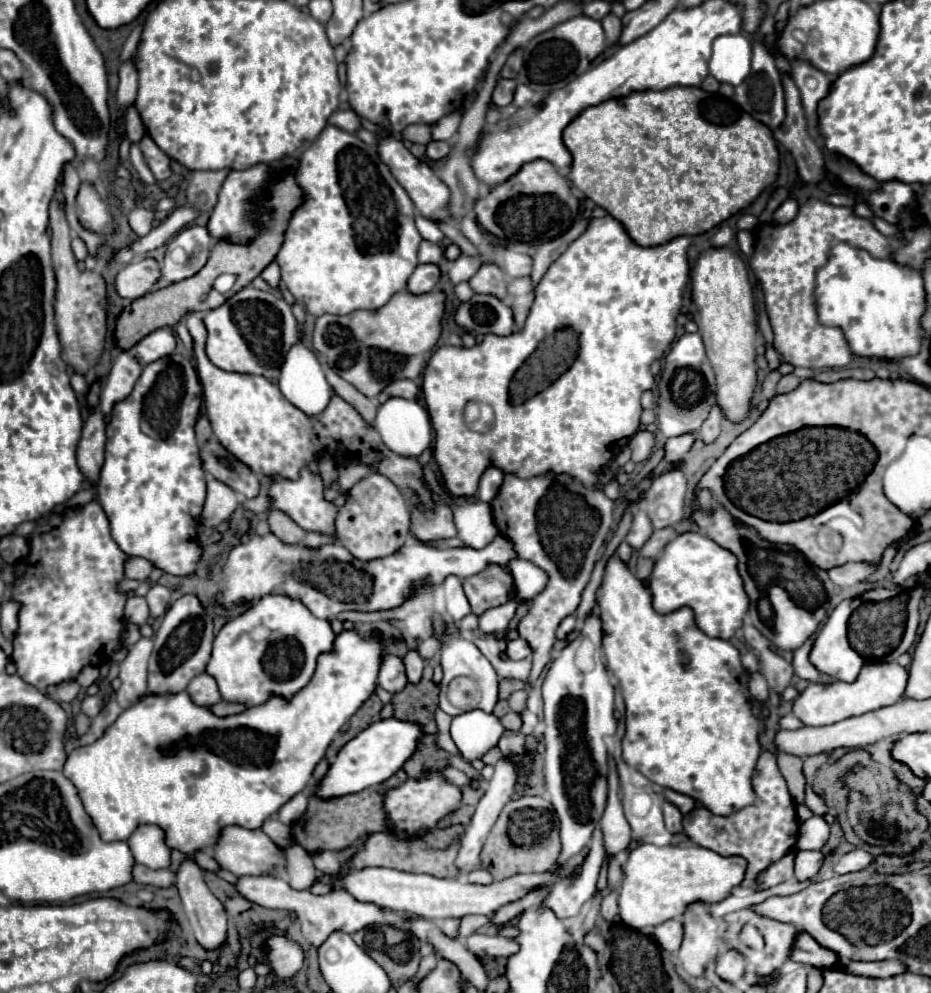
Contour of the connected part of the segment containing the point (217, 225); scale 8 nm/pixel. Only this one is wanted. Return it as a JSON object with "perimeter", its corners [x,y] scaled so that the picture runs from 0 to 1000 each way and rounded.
{"perimeter":[[[277,164],[273,168],[266,168],[264,172],[247,172],[247,176],[243,178],[238,190],[236,190],[236,196],[234,196],[234,206],[232,210],[228,212],[226,217],[226,223],[223,223],[223,233],[228,239],[232,241],[247,241],[247,243],[269,243],[277,229],[273,225],[273,217],[269,215],[269,198],[273,198],[273,194],[277,190],[281,190],[281,186],[286,184],[288,180],[288,172],[290,168],[284,166],[284,164]]]}

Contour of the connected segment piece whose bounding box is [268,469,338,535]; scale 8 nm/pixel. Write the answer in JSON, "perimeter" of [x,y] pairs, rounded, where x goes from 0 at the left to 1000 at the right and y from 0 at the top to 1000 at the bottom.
{"perimeter":[[[327,472],[322,476],[322,482],[309,484],[309,482],[294,482],[288,490],[288,496],[292,501],[292,513],[301,513],[309,517],[327,535],[339,535],[359,539],[359,523],[363,517],[363,511],[348,503],[348,486],[344,478],[333,476],[333,472]]]}

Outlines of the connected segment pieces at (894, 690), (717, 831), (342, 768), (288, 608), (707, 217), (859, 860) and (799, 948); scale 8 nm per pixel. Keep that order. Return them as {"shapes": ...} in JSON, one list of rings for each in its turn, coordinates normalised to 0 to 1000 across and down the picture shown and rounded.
{"shapes":[[[[930,668],[917,688],[907,688],[907,686],[870,688],[853,706],[851,718],[864,730],[872,730],[872,732],[894,730],[911,722],[928,720],[930,716],[941,716],[960,710],[962,706],[969,704],[973,686],[975,686],[975,676],[965,668]]],[[[821,756],[814,764],[814,780],[810,782],[810,797],[814,801],[814,809],[795,815],[793,819],[784,823],[773,823],[763,819],[756,813],[748,813],[739,821],[735,821],[735,839],[752,853],[758,853],[763,857],[769,857],[778,863],[782,861],[795,861],[803,867],[803,877],[799,885],[799,893],[812,893],[812,881],[821,877],[827,869],[840,865],[846,857],[855,851],[855,839],[857,839],[857,825],[855,825],[855,813],[846,799],[844,787],[834,770],[834,758]]],[[[425,722],[400,728],[395,734],[391,734],[385,742],[380,742],[365,754],[350,782],[342,789],[339,801],[354,805],[354,803],[367,803],[374,799],[385,799],[400,791],[408,791],[410,787],[419,784],[425,776],[430,776],[432,770],[443,760],[449,758],[449,748],[453,746],[453,742],[455,742],[455,736],[449,728],[430,726]]],[[[286,599],[236,633],[221,678],[232,684],[238,704],[245,708],[281,710],[296,700],[314,704],[337,680],[339,662],[357,656],[359,641],[354,627],[337,621],[322,605]]],[[[720,88],[713,92],[687,92],[687,94],[668,98],[668,100],[655,100],[644,106],[632,108],[608,128],[606,146],[612,150],[612,154],[617,158],[612,182],[623,192],[627,192],[629,198],[634,198],[640,206],[644,206],[660,221],[670,225],[675,237],[690,249],[705,249],[705,247],[718,245],[720,241],[724,241],[728,237],[752,237],[752,235],[763,233],[765,229],[773,227],[776,223],[780,223],[782,219],[793,215],[795,210],[803,208],[823,188],[827,188],[836,178],[836,166],[838,166],[836,148],[834,148],[831,136],[825,128],[818,128],[818,124],[814,124],[810,118],[801,116],[801,112],[797,112],[791,102],[780,100],[771,94],[758,94],[752,88]]],[[[917,855],[907,861],[907,865],[898,871],[898,879],[913,879],[913,877],[926,877],[934,873],[939,863],[928,855]]],[[[866,938],[855,942],[853,954],[851,954],[846,966],[855,968],[855,970],[864,970],[864,972],[874,972],[879,976],[896,974],[900,970],[900,962],[892,956],[881,954],[870,942],[866,942]]]]}

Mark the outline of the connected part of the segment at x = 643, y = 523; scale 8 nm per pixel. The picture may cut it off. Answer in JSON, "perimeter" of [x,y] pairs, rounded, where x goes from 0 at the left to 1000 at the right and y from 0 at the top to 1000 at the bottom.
{"perimeter":[[[685,513],[681,517],[681,523],[679,523],[679,531],[672,539],[672,547],[681,553],[681,555],[687,555],[692,551],[692,547],[698,543],[698,539],[702,537],[702,531],[698,527],[698,521],[694,519],[692,513]]]}

